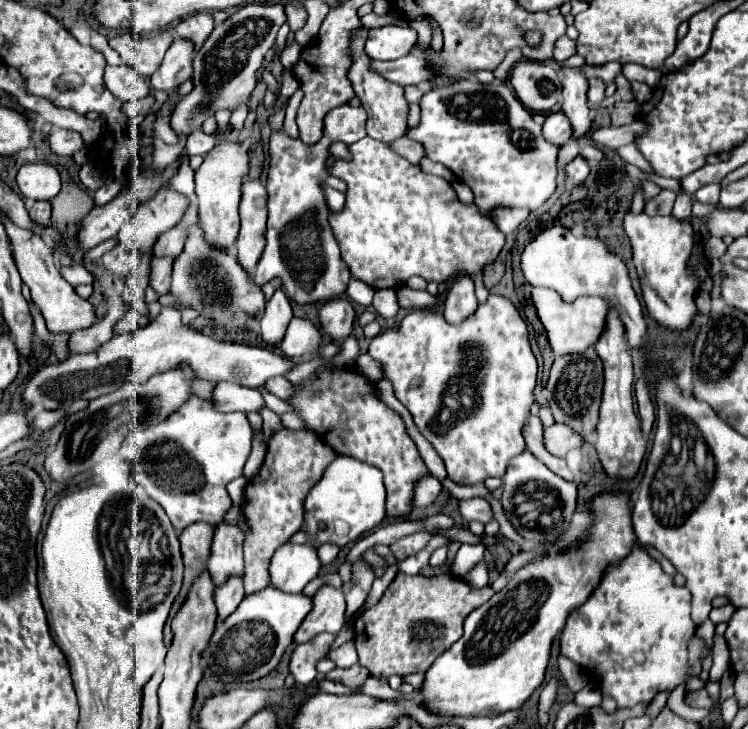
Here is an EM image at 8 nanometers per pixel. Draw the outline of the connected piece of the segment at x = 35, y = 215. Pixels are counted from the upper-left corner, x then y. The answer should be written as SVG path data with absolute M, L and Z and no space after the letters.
M36 201L30 209L30 219L36 223L36 225L50 225L50 203L48 201Z

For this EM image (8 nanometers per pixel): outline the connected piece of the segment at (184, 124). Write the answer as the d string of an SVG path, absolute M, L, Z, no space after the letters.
M250 3L230 15L224 23L216 25L194 57L194 89L176 105L172 129L188 135L192 129L202 127L204 119L218 109L236 109L248 99L256 85L256 71L262 67L264 53L274 45L276 33L284 23L282 3Z

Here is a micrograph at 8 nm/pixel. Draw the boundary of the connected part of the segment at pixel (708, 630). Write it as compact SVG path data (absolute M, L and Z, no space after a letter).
M704 621L704 623L696 629L696 635L708 645L708 649L714 647L714 623L712 623L712 621Z

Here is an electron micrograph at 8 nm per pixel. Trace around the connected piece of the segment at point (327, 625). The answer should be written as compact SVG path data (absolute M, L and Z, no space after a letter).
M322 585L312 597L312 611L306 615L306 619L298 627L294 641L306 643L322 631L336 635L346 623L344 611L346 611L344 593L332 585Z

